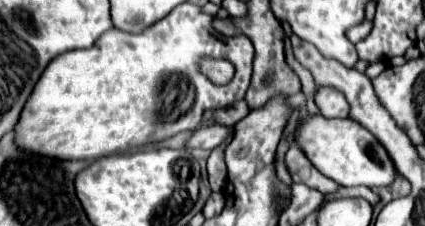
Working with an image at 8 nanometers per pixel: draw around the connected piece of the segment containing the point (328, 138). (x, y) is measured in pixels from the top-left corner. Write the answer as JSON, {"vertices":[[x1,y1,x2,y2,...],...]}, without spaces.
{"vertices":[[321,114,309,116,297,132,297,142,303,146,307,158,319,168,321,174,337,182,339,186,367,186,367,188,385,188,391,186,397,170,391,158,387,156,385,146,359,122,345,118,323,118]]}

